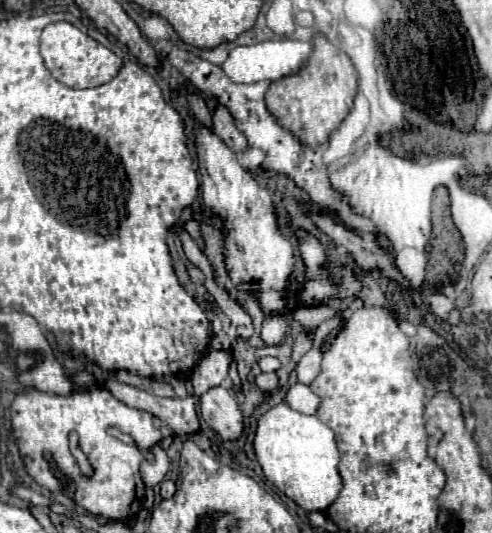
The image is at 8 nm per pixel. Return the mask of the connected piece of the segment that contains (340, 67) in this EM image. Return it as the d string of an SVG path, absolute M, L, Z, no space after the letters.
M316 38L308 64L298 74L270 84L266 92L266 108L278 120L278 124L294 132L294 136L298 136L302 144L316 148L320 144L326 144L328 136L348 116L352 100L356 96L356 80L358 76L350 58L324 38Z

